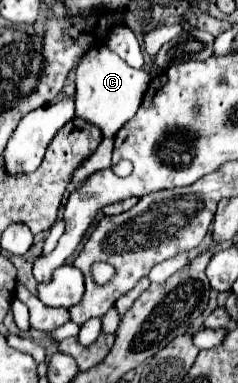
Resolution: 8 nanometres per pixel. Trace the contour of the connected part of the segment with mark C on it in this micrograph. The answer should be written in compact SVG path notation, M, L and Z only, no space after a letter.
M107 45L95 47L77 65L75 115L97 125L103 131L103 137L115 137L117 131L137 113L149 81L151 77L145 71L125 65L125 61L111 53Z

